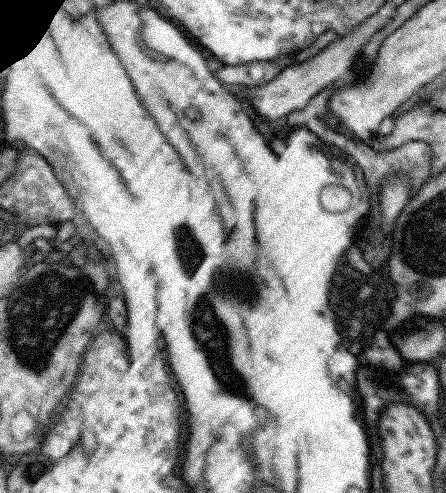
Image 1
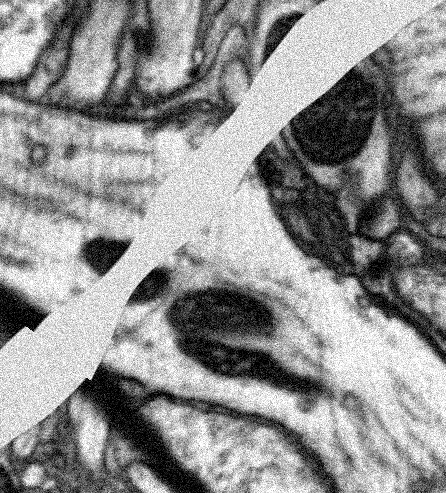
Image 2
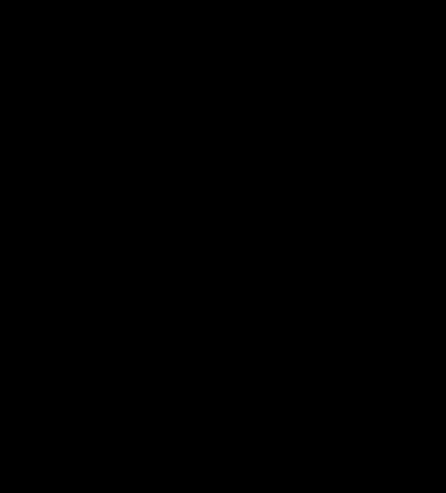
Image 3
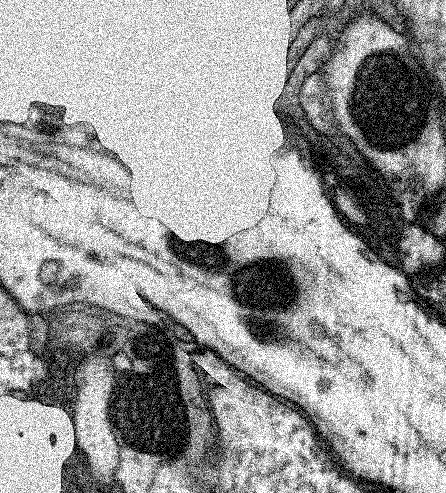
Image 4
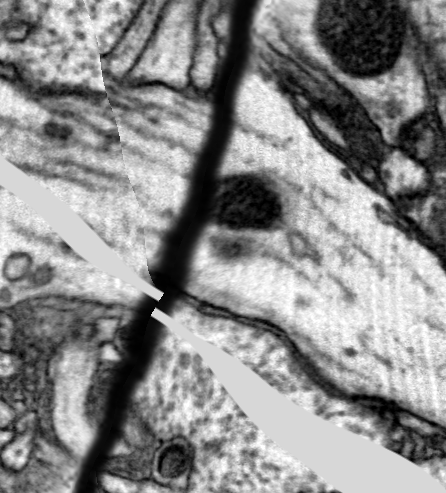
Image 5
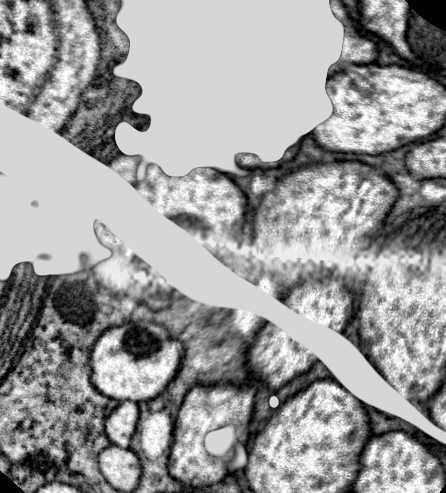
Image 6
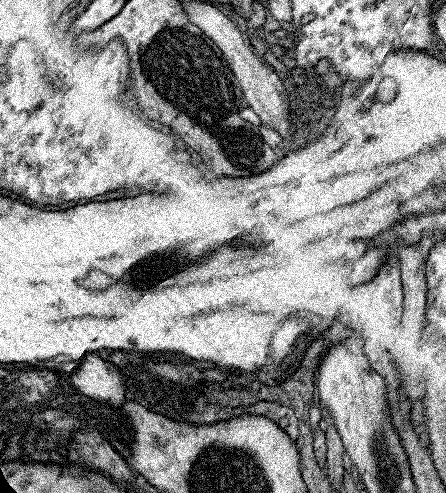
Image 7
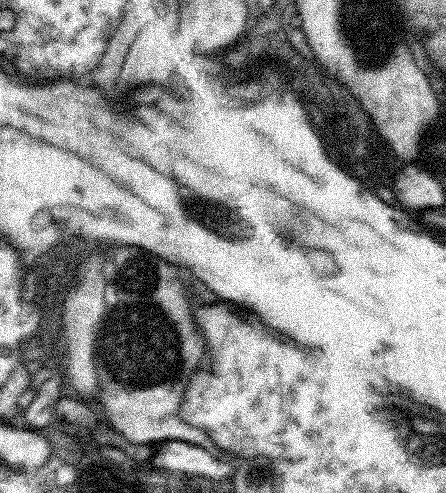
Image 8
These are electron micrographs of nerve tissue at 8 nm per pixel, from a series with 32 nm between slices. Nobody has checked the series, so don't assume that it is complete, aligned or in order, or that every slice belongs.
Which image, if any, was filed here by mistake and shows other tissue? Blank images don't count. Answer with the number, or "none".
6

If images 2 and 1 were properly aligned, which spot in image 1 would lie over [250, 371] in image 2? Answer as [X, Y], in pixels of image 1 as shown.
[207, 341]

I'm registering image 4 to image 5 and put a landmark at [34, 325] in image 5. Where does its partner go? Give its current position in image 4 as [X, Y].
[67, 329]

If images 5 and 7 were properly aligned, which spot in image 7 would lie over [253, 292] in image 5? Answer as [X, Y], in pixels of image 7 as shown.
[96, 225]

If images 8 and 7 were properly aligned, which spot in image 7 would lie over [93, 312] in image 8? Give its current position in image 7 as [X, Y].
[254, 95]

